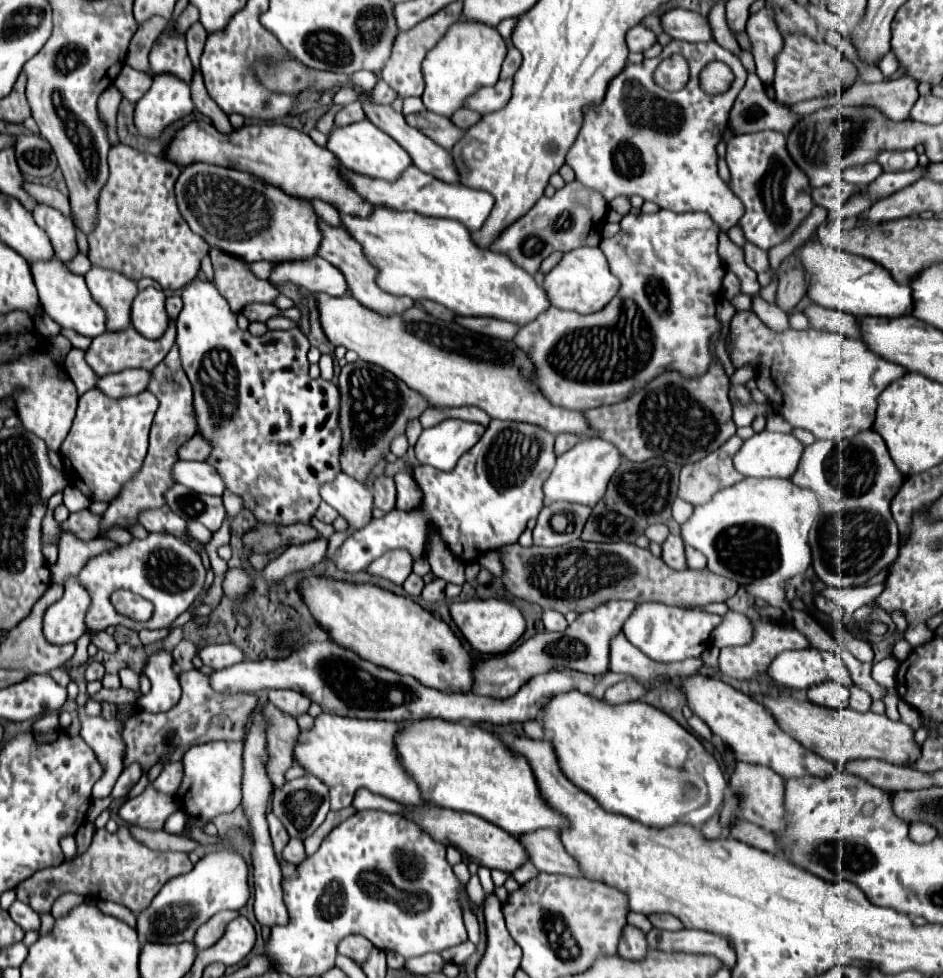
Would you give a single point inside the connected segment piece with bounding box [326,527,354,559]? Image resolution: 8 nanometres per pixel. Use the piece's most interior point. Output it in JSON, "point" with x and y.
{"point":[335,541]}

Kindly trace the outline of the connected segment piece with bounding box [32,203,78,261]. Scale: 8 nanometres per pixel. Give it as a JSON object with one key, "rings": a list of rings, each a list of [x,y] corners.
{"rings":[[[36,203],[36,207],[32,209],[32,217],[36,225],[44,229],[46,235],[50,237],[56,251],[56,259],[60,261],[72,259],[72,255],[78,249],[74,239],[74,223],[68,217],[64,217],[58,209],[46,203]]]}

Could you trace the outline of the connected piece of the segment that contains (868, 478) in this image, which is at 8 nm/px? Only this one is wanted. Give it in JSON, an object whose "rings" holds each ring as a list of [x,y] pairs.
{"rings":[[[868,429],[852,439],[824,439],[804,449],[800,469],[790,477],[790,481],[818,493],[820,479],[828,479],[844,499],[842,511],[824,517],[826,521],[820,529],[810,533],[812,567],[826,585],[840,589],[860,585],[890,565],[898,555],[896,521],[890,513],[890,501],[900,491],[904,477],[890,459],[884,439],[874,429]]]}

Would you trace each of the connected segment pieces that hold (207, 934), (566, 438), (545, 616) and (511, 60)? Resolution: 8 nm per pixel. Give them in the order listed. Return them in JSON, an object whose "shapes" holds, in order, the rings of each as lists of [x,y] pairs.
{"shapes":[[[[238,911],[216,913],[212,919],[208,919],[208,923],[198,927],[198,931],[196,931],[194,939],[192,939],[192,943],[196,945],[196,951],[212,947],[224,935],[224,929],[226,929],[228,921],[232,921],[234,917],[238,917]]],[[[564,433],[564,435],[558,435],[558,437],[556,437],[556,445],[554,445],[556,455],[562,455],[564,451],[572,449],[578,441],[580,441],[578,435],[566,435],[566,433]]],[[[552,609],[542,611],[542,623],[548,631],[564,631],[568,627],[564,615],[558,613],[558,611],[552,611]]],[[[508,43],[508,53],[506,53],[506,59],[504,59],[504,63],[502,63],[502,73],[500,73],[500,77],[502,77],[502,79],[514,77],[514,73],[516,73],[518,67],[520,67],[520,63],[522,63],[520,51],[518,51],[512,43]]]]}

